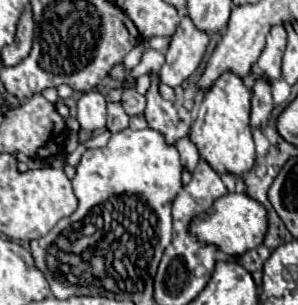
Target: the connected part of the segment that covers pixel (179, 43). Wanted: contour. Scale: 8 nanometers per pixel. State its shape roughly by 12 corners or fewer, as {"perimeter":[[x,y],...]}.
{"perimeter":[[183,16],[159,70],[181,86],[201,64],[209,36]]}

